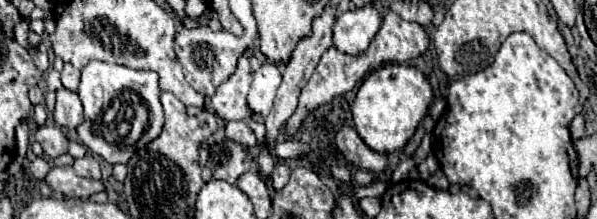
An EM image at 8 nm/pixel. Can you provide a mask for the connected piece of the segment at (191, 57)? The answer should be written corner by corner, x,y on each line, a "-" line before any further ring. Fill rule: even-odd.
253,20
253,28
245,32
243,36
235,36
227,32
225,28
213,32
209,26
201,24
197,28
181,28
175,36
175,54
183,66
183,74
187,82
199,92
201,96
213,96
217,86
223,84
237,68
239,56
251,46
251,42
257,38
257,24

